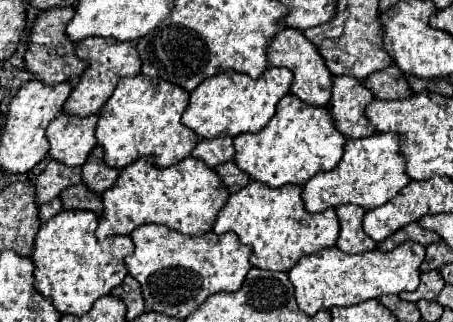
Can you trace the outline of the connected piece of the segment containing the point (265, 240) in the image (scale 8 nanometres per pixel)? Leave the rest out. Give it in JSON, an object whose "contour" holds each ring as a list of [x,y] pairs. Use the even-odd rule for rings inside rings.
{"contour":[[[250,182],[240,192],[230,194],[226,204],[216,216],[212,226],[214,234],[234,232],[242,244],[252,248],[250,264],[262,270],[282,270],[288,272],[302,256],[316,254],[324,248],[336,244],[338,238],[338,218],[334,210],[324,210],[320,214],[308,214],[302,202],[300,186],[268,188],[262,182]]]}

